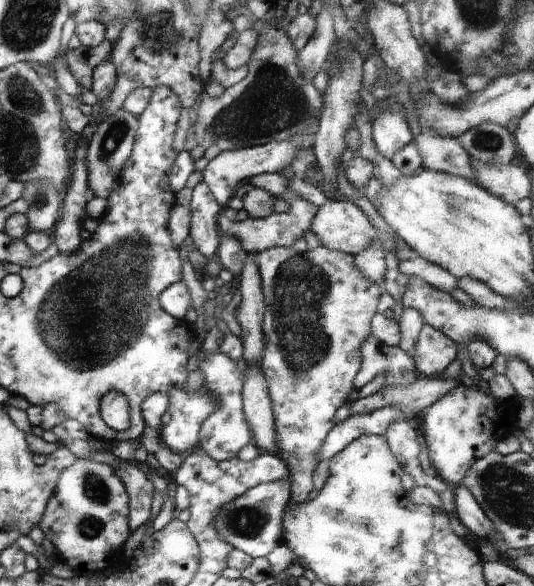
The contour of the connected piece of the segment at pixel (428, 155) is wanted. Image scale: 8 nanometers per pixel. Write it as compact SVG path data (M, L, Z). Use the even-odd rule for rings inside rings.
M420 133L413 140L424 169L462 176L476 183L470 157L458 138Z

